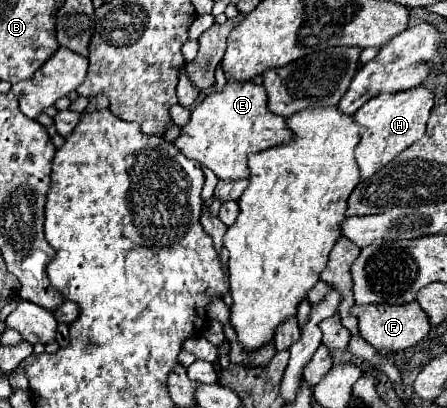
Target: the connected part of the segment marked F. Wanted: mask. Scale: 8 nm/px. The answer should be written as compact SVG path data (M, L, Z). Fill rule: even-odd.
M417 302L403 304L403 306L387 306L387 304L359 306L359 304L355 304L351 308L351 314L359 320L361 336L379 352L397 354L397 352L421 342L431 330L431 324L429 324L427 316L423 314L423 308Z

